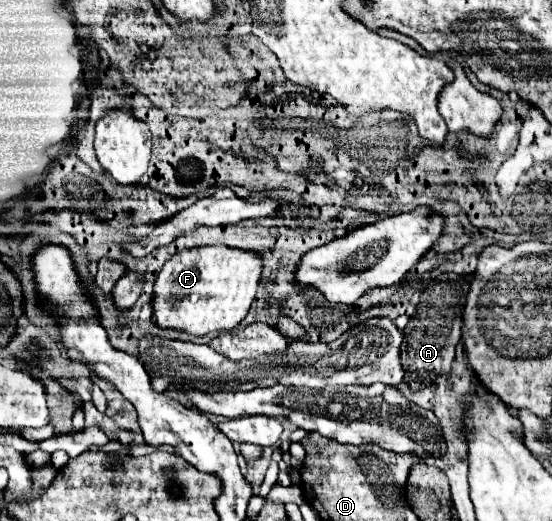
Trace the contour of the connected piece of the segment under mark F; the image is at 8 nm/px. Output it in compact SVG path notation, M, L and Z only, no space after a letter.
M206 246L178 252L164 264L154 282L152 318L158 328L180 330L192 336L234 330L250 310L260 276L262 264L260 256L254 252L228 246Z

